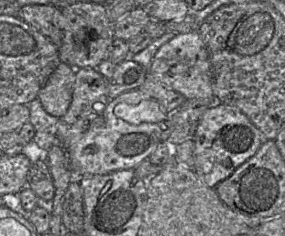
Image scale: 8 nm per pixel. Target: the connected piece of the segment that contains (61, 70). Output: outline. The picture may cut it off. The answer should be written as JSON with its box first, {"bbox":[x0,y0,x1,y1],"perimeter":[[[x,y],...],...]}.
{"bbox":[37,62,76,118],"perimeter":[[[60,62],[40,89],[37,99],[48,114],[60,118],[67,112],[72,100],[75,74],[76,69]]]}

